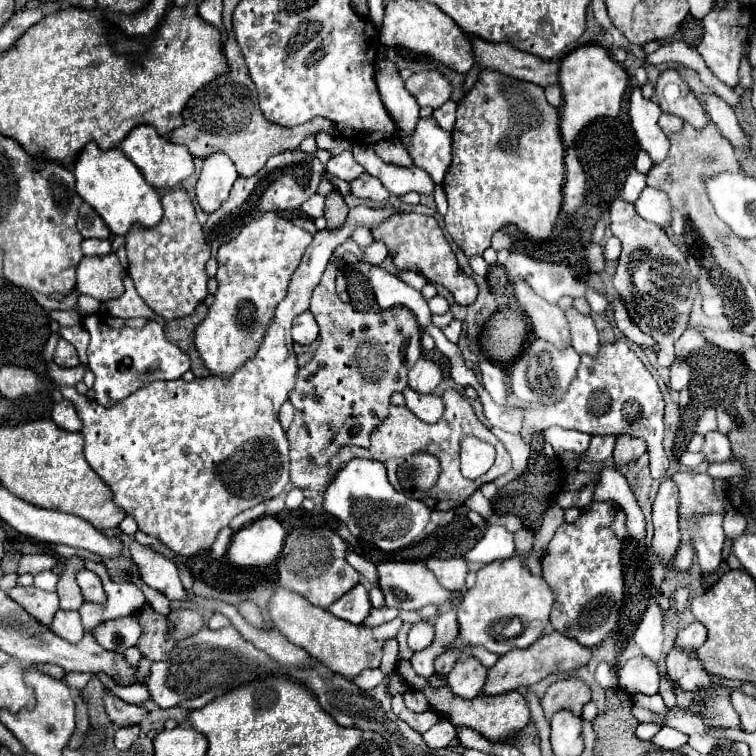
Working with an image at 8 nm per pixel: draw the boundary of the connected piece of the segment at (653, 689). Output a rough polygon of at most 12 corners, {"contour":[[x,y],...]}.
{"contour":[[646,657],[620,669],[628,693],[658,693],[660,673]]}

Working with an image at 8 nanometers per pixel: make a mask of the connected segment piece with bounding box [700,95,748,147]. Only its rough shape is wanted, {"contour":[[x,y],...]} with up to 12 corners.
{"contour":[[718,95],[700,99],[734,147],[748,147],[734,109]]}

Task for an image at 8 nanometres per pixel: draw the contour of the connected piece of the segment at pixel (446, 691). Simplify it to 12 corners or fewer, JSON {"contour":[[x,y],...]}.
{"contour":[[410,661],[396,669],[434,713],[504,741],[530,721],[518,691],[460,699],[432,687]]}

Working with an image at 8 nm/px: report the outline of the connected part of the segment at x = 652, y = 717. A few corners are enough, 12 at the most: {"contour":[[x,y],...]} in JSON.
{"contour":[[636,705],[632,712],[639,723],[661,724],[662,717]]}

